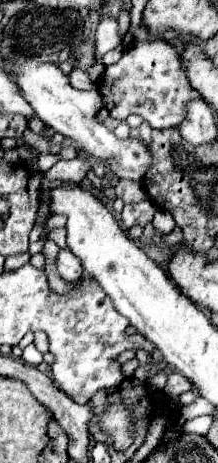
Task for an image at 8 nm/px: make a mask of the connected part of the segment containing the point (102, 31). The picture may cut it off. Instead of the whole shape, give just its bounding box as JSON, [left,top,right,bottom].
[95,16,121,56]

